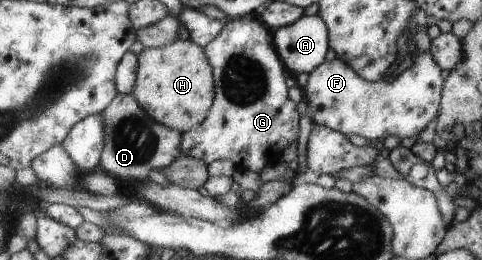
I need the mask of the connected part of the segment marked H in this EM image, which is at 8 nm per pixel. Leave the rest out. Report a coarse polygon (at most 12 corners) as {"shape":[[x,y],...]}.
{"shape":[[190,38],[144,48],[133,95],[182,134],[215,103],[208,53]]}

